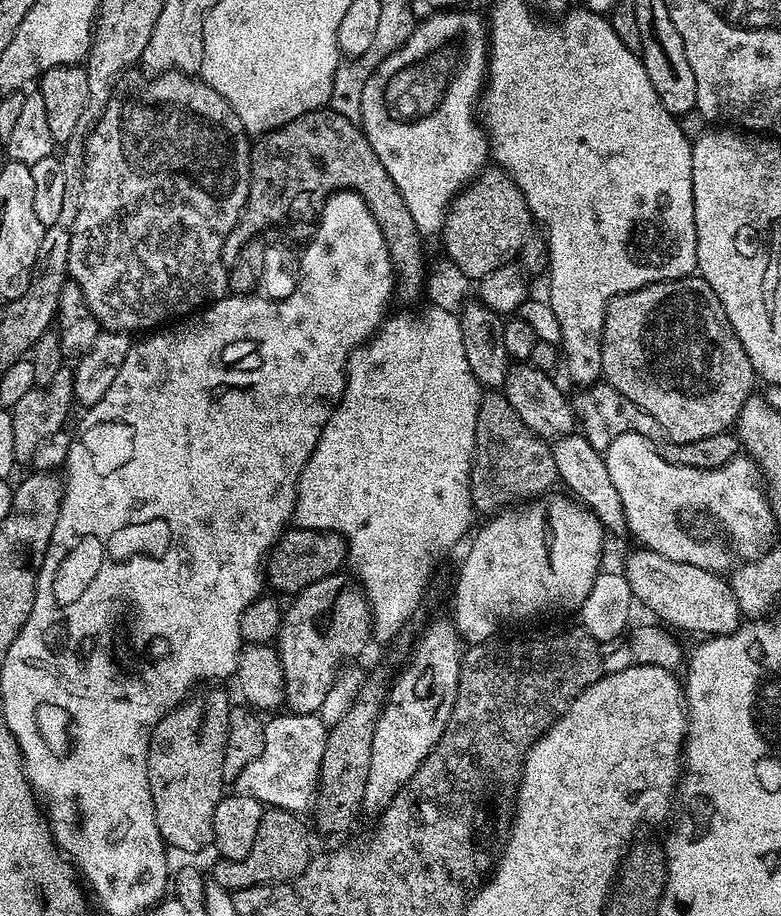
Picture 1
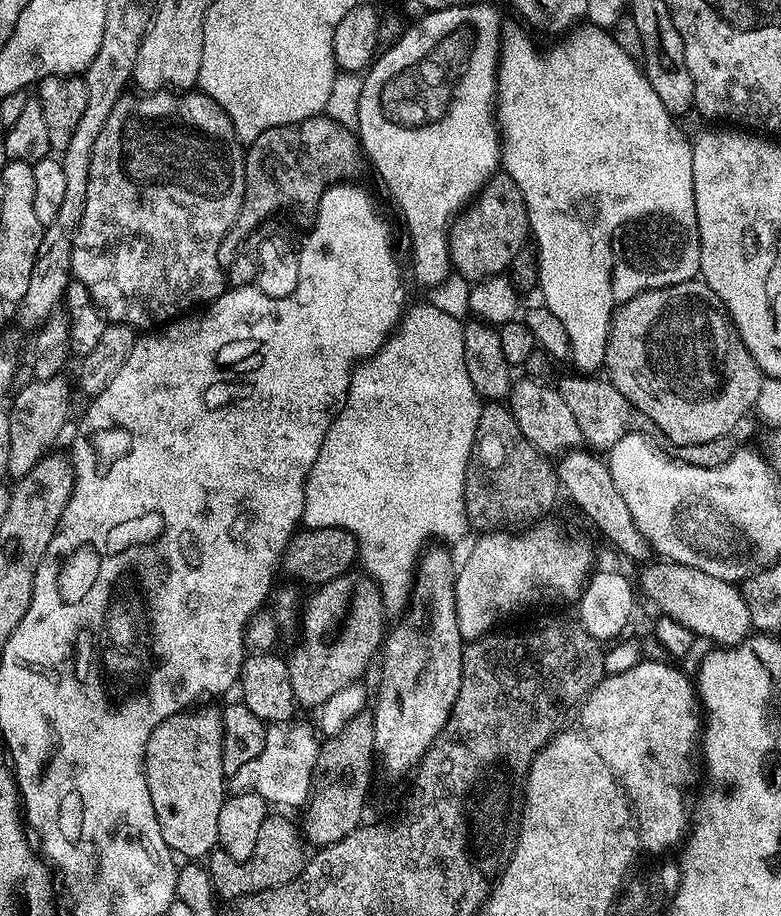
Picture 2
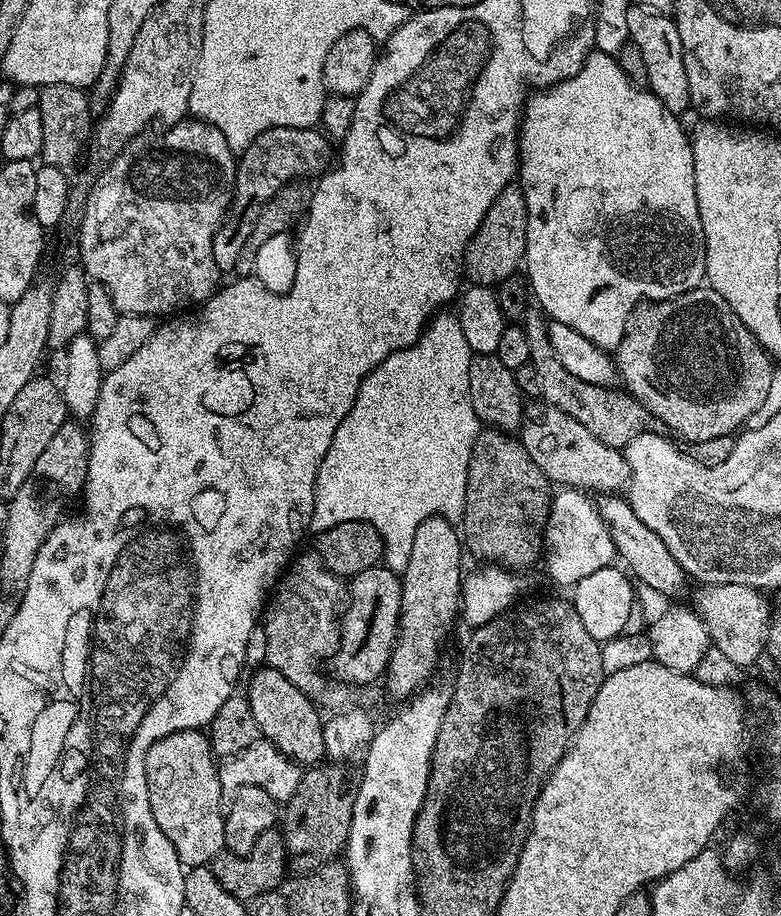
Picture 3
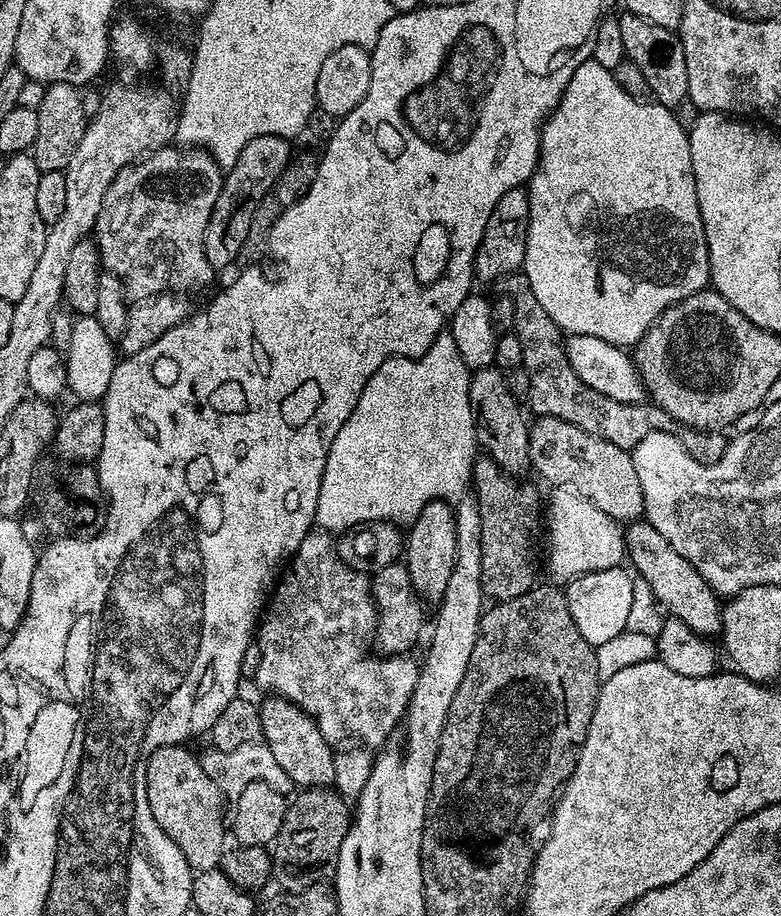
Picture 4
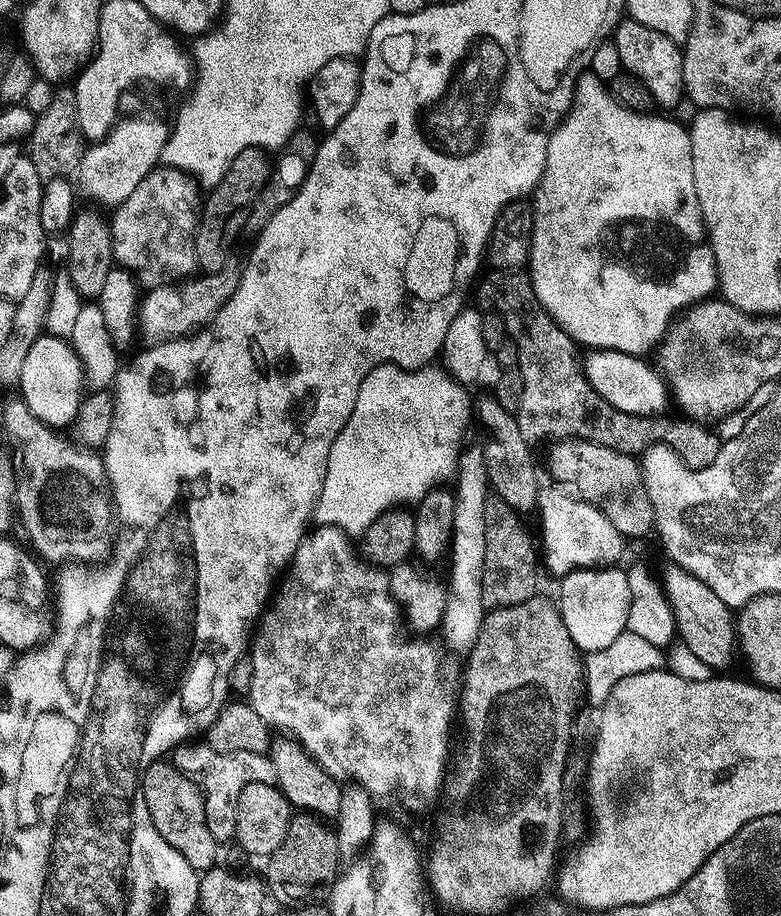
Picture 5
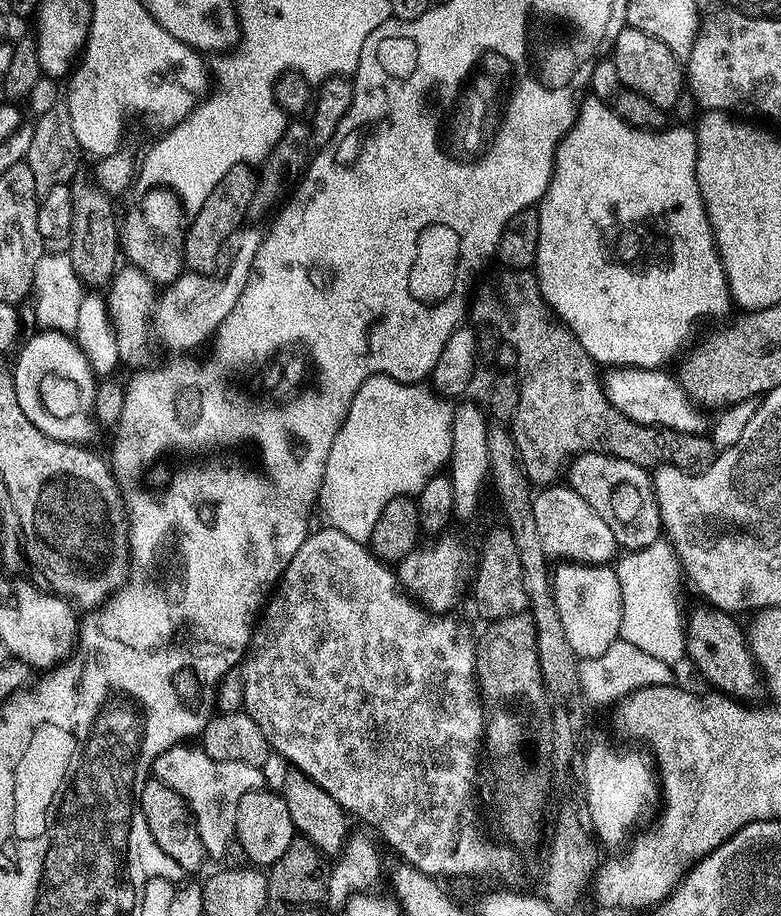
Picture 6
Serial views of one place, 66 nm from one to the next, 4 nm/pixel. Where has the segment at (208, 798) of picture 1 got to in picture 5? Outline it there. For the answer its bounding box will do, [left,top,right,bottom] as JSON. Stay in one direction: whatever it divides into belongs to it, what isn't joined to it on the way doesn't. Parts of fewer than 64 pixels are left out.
[140,762,218,872]

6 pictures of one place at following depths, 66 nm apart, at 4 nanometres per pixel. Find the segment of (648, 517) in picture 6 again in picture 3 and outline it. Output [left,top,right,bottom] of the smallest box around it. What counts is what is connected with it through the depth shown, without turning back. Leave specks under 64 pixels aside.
[518,404,630,494]

